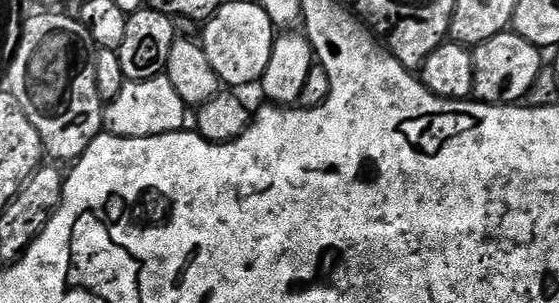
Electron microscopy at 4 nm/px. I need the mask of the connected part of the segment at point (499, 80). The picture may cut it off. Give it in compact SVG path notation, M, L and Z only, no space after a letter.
M511 29L498 33L498 37L490 37L490 41L482 41L482 45L472 51L473 96L482 103L519 104L527 96L530 85L534 85L534 77L538 77L542 66L540 55L541 48L526 41Z

